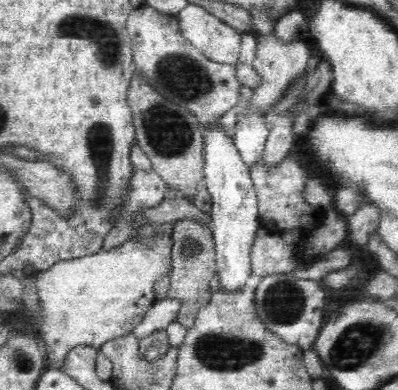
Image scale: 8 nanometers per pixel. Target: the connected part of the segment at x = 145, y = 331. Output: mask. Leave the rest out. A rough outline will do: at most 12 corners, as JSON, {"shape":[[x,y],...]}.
{"shape":[[157,299],[133,328],[138,338],[177,320],[181,301]]}

